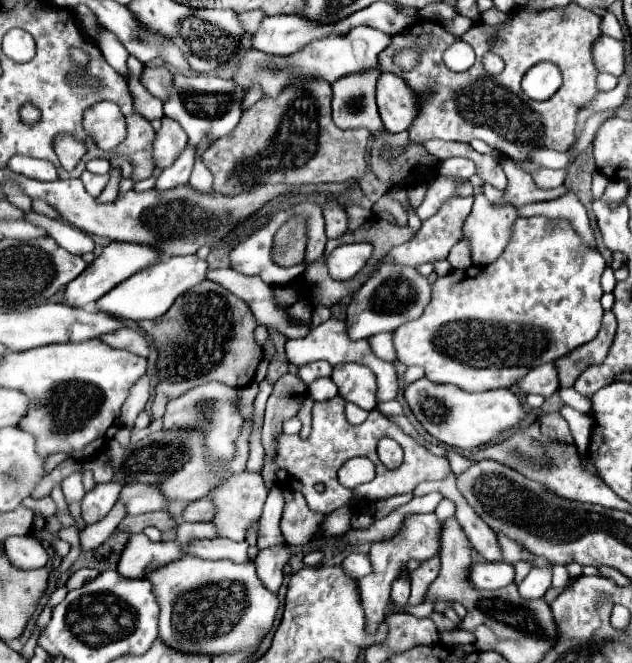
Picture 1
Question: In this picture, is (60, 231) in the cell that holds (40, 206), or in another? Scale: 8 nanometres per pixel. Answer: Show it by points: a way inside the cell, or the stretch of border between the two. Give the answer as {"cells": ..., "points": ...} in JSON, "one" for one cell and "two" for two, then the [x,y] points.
{"cells":"two","points":[[34,211],[37,213],[42,213],[43,215],[46,215],[47,217],[50,217],[54,220],[62,220]]}

